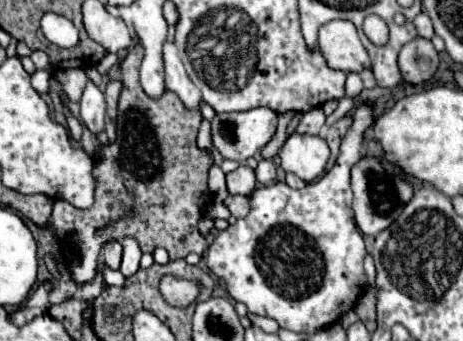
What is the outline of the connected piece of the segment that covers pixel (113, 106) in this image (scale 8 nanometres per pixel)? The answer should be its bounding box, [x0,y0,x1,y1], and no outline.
[105,80,123,122]

